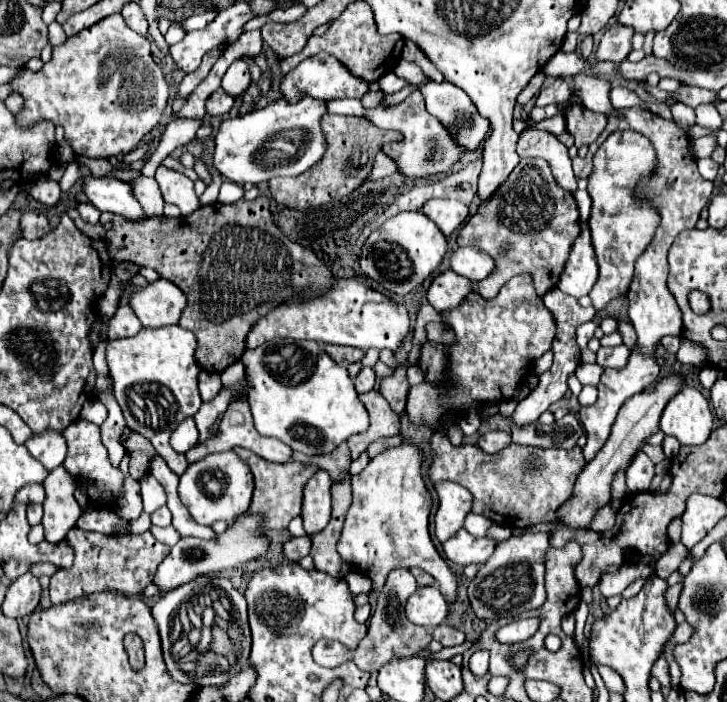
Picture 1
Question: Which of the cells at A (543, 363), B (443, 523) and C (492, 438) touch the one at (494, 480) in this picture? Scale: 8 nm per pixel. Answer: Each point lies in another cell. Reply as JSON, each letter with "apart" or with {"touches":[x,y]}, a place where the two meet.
{"A":"apart","B":{"touches":[463,486]},"C":{"touches":[494,452]}}

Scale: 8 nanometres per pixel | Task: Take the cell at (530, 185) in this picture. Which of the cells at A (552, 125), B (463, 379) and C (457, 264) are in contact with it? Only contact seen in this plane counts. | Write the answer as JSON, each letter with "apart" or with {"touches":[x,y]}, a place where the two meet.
{"A":"apart","B":{"touches":[506,282]},"C":{"touches":[487,254]}}

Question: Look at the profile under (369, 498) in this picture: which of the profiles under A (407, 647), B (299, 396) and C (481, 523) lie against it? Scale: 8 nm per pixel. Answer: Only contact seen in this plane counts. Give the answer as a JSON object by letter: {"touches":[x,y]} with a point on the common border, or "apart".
{"A":{"touches":[390,572]},"B":"apart","C":"apart"}

